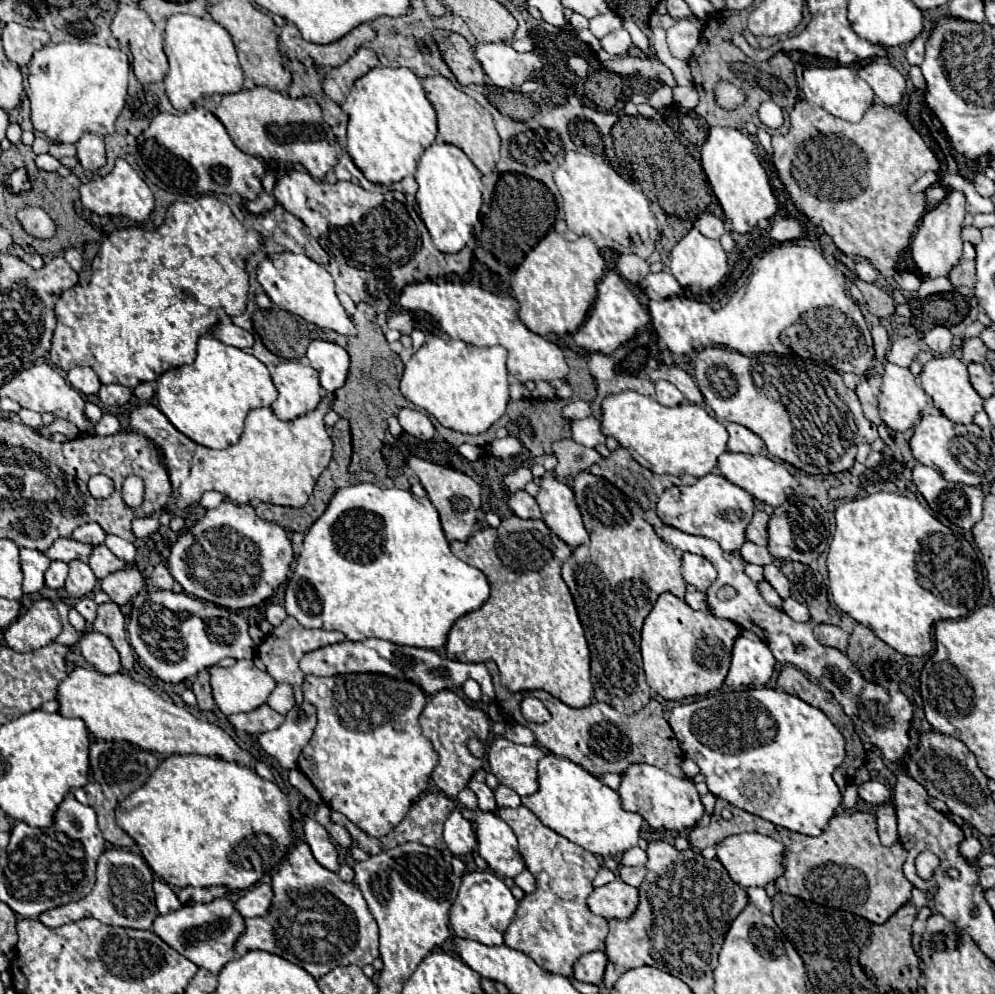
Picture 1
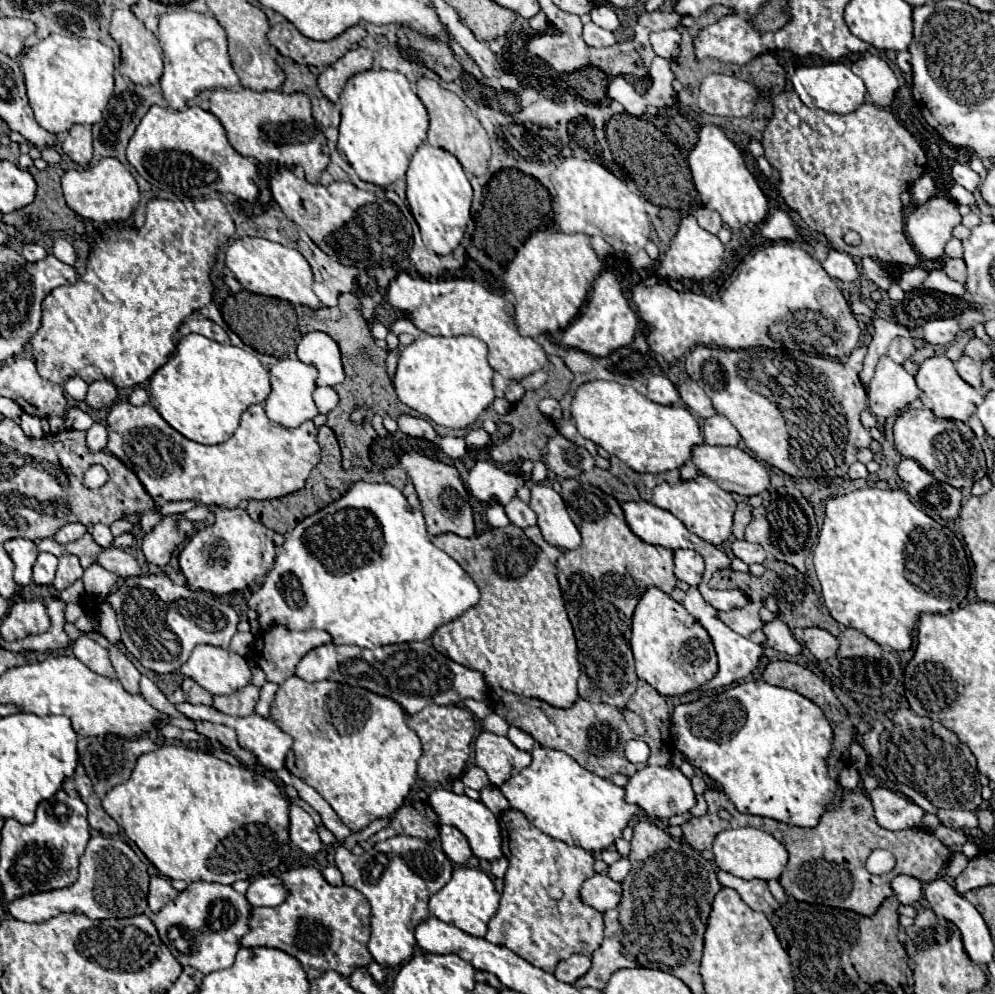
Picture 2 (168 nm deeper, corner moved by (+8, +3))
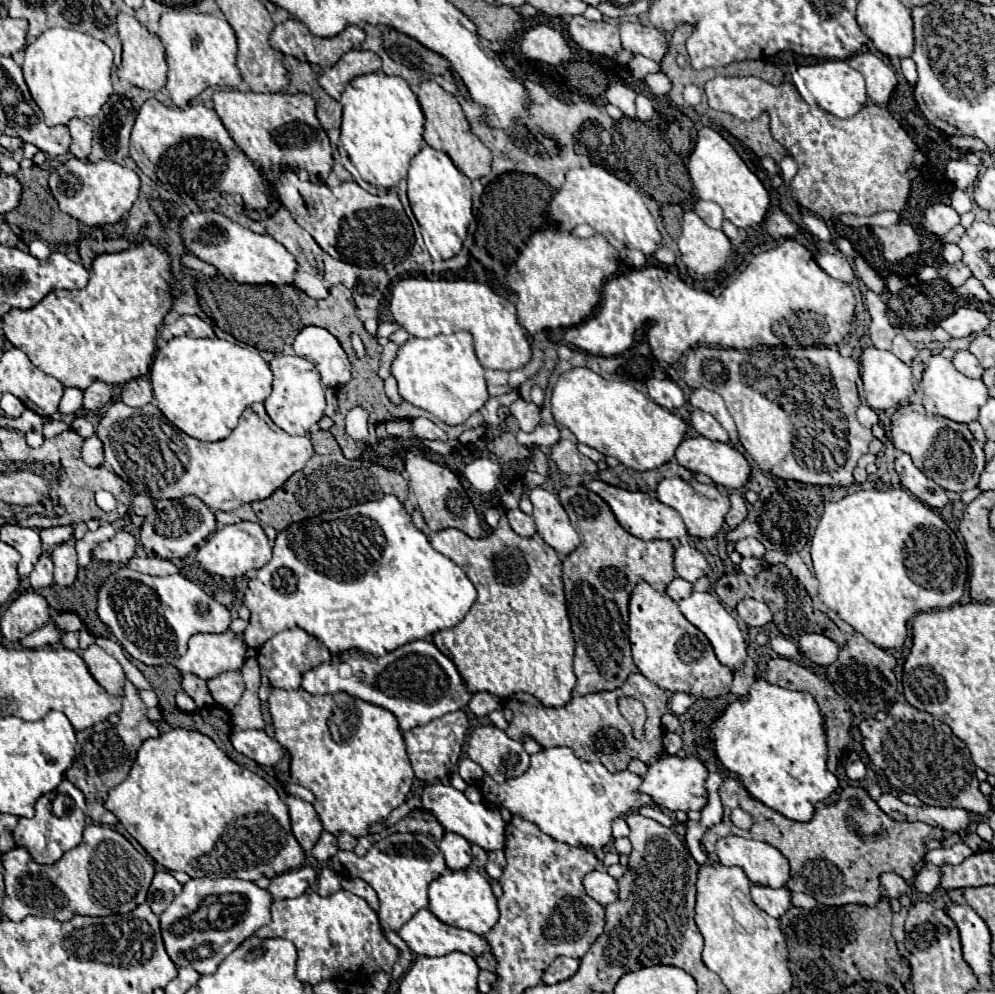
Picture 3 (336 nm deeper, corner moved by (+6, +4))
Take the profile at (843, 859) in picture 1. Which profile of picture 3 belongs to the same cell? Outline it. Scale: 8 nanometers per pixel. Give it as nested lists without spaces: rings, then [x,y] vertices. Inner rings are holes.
[[[727,777],[723,785],[719,787],[719,795],[723,801],[723,821],[719,825],[713,825],[705,831],[701,837],[701,845],[707,853],[715,851],[717,839],[735,833],[747,839],[765,841],[773,847],[777,847],[791,863],[791,879],[787,881],[789,891],[801,891],[811,897],[815,897],[817,903],[823,905],[849,905],[849,903],[861,903],[867,907],[873,907],[881,899],[881,883],[879,875],[883,871],[899,873],[903,879],[911,879],[917,875],[915,865],[923,861],[925,853],[929,851],[925,843],[933,837],[943,839],[943,833],[939,827],[929,827],[927,823],[899,823],[889,819],[879,807],[877,801],[871,799],[867,789],[863,787],[845,787],[839,795],[839,799],[831,805],[823,805],[817,809],[815,817],[809,823],[791,821],[777,811],[765,807],[763,803],[755,801],[741,789],[741,783],[733,777]],[[849,797],[861,799],[861,811],[853,809],[849,805]],[[733,807],[741,807],[753,817],[753,827],[749,831],[741,831],[733,827],[729,813]],[[847,819],[853,819],[859,825],[859,831],[851,831],[847,827]],[[885,829],[889,835],[885,835],[879,841],[863,841],[871,833]]]

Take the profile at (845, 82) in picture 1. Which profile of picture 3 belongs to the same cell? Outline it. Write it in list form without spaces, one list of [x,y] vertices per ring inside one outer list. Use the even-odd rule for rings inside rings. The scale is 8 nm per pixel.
[[[828,59],[819,63],[819,65],[809,65],[809,67],[799,67],[793,73],[793,83],[799,91],[799,95],[815,107],[821,107],[827,113],[833,113],[841,119],[855,115],[867,101],[865,93],[865,79],[859,71],[851,69],[847,65],[847,60]]]

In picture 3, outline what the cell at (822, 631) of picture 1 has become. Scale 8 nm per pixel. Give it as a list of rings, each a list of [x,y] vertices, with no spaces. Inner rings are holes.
[[[807,633],[801,637],[799,641],[799,647],[801,651],[817,665],[831,665],[835,659],[837,659],[837,653],[839,653],[839,645],[835,641],[831,641],[829,637],[825,635],[819,635],[819,633]]]

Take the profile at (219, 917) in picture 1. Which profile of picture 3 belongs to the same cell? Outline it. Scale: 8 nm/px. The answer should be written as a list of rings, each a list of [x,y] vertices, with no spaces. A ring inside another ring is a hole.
[[[229,877],[191,879],[161,915],[161,933],[171,961],[179,967],[193,967],[201,975],[217,971],[233,949],[237,949],[259,927],[269,923],[271,901],[271,895],[251,881]],[[209,899],[215,901],[209,903]],[[243,907],[247,907],[247,915],[243,915]]]

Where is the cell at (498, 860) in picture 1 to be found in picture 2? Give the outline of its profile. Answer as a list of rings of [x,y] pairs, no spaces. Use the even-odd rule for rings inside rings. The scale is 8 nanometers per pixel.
[[[439,788],[439,790],[433,790],[431,796],[429,796],[429,804],[431,808],[435,810],[435,814],[439,816],[439,822],[441,824],[447,824],[447,826],[455,826],[457,830],[461,830],[465,834],[465,838],[469,840],[469,846],[473,850],[473,854],[479,858],[479,860],[497,860],[497,858],[503,858],[503,852],[501,852],[501,830],[499,830],[499,822],[497,818],[493,816],[493,812],[483,804],[483,802],[477,802],[477,800],[471,800],[467,798],[465,794],[455,794],[451,790],[445,790],[445,788]]]

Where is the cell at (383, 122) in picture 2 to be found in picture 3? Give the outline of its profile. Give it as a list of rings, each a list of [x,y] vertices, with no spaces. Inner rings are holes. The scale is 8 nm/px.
[[[383,71],[359,75],[341,93],[341,105],[343,112],[338,151],[342,165],[348,158],[357,167],[363,181],[375,187],[385,187],[397,195],[398,191],[407,193],[409,161],[423,145],[425,123],[421,105],[407,81],[397,75],[385,75]]]

